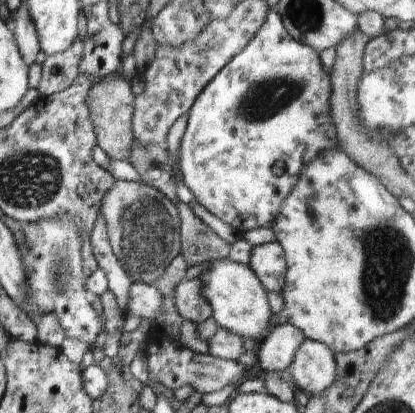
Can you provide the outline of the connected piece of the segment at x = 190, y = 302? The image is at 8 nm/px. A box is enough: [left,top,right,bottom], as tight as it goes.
[174,278,212,325]

